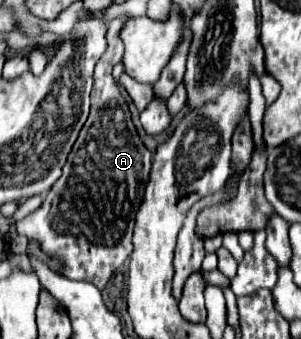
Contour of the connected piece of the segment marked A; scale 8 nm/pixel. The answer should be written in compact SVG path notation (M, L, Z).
M114 18L108 26L108 36L106 36L108 48L102 54L102 58L98 60L96 70L94 70L92 110L70 152L70 160L64 164L58 184L50 188L46 200L42 202L42 206L36 212L32 212L30 216L26 216L24 220L16 224L18 232L36 240L44 254L48 254L50 258L58 258L62 262L62 270L60 270L62 276L70 280L92 282L100 292L106 290L114 272L122 268L122 264L126 262L126 258L132 252L130 238L132 238L132 228L134 228L134 214L142 202L144 188L146 188L148 174L150 174L150 160L152 160L152 152L142 144L132 124L128 104L118 84L112 78L112 68L122 60L122 54L124 54L124 44L120 40L120 30L124 22L126 22L124 18Z

